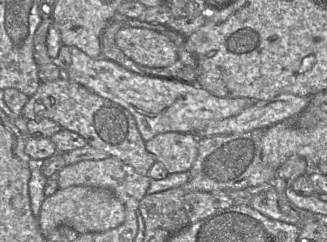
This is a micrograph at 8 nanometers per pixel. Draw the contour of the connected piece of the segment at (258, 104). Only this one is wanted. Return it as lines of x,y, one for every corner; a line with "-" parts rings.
281,94
270,100
255,101
240,114
208,125
197,133
197,138
264,130
277,123
294,120
308,107
311,98

